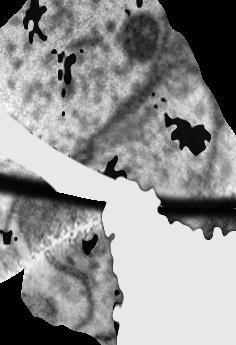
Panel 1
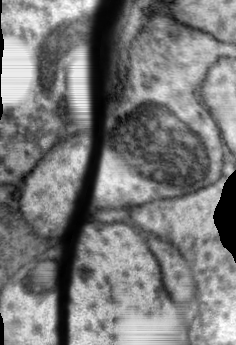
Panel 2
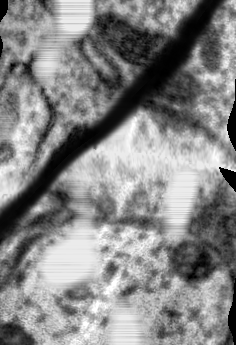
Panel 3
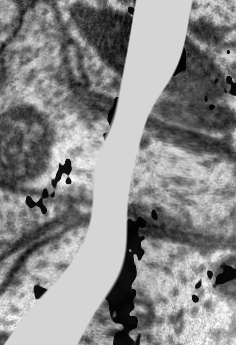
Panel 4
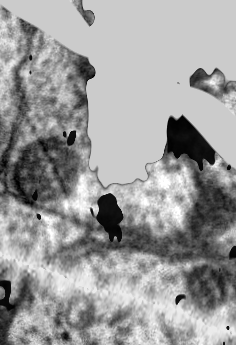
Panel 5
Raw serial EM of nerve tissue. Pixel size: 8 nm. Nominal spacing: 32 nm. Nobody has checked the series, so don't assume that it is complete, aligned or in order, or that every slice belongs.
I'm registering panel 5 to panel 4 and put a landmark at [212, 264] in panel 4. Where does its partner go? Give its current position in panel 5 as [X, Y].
[185, 273]

